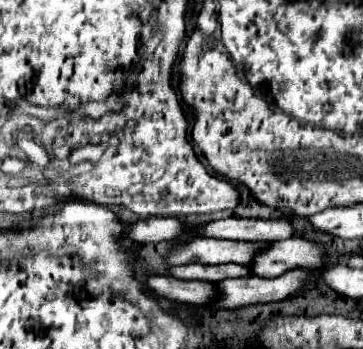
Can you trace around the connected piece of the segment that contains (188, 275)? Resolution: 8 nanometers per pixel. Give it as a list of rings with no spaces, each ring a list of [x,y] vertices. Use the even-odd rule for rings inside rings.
[[[225,263],[225,265],[179,265],[171,269],[171,275],[177,279],[199,279],[219,283],[227,277],[249,277],[253,273],[245,265]]]

